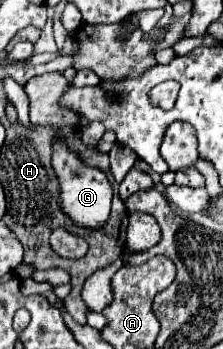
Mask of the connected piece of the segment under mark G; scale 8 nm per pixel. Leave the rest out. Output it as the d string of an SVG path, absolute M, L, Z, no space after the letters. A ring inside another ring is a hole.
M54 138L52 150L52 168L60 182L60 210L80 228L100 230L106 226L112 208L112 186L106 174L94 166L88 166L76 152L68 150L66 142L60 138Z

